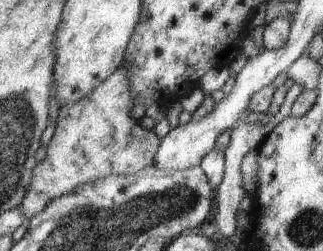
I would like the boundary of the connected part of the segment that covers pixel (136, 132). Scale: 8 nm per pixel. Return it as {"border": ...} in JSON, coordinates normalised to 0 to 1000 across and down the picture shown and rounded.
{"border":[[[384,263],[337,299],[245,406],[189,418],[142,622],[105,669],[99,725],[59,829],[84,876],[127,845],[164,793],[226,769],[251,737],[344,697],[412,697],[477,653],[495,550],[399,462],[415,422]]]}

